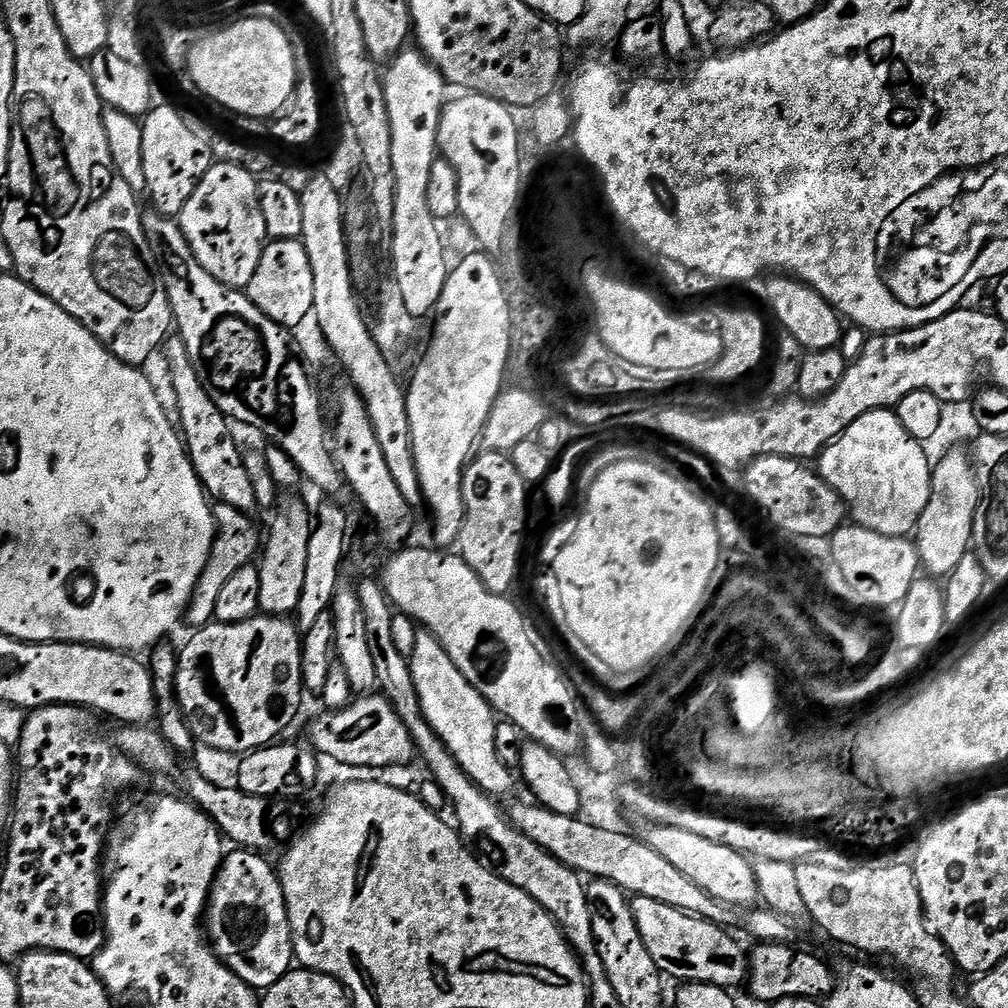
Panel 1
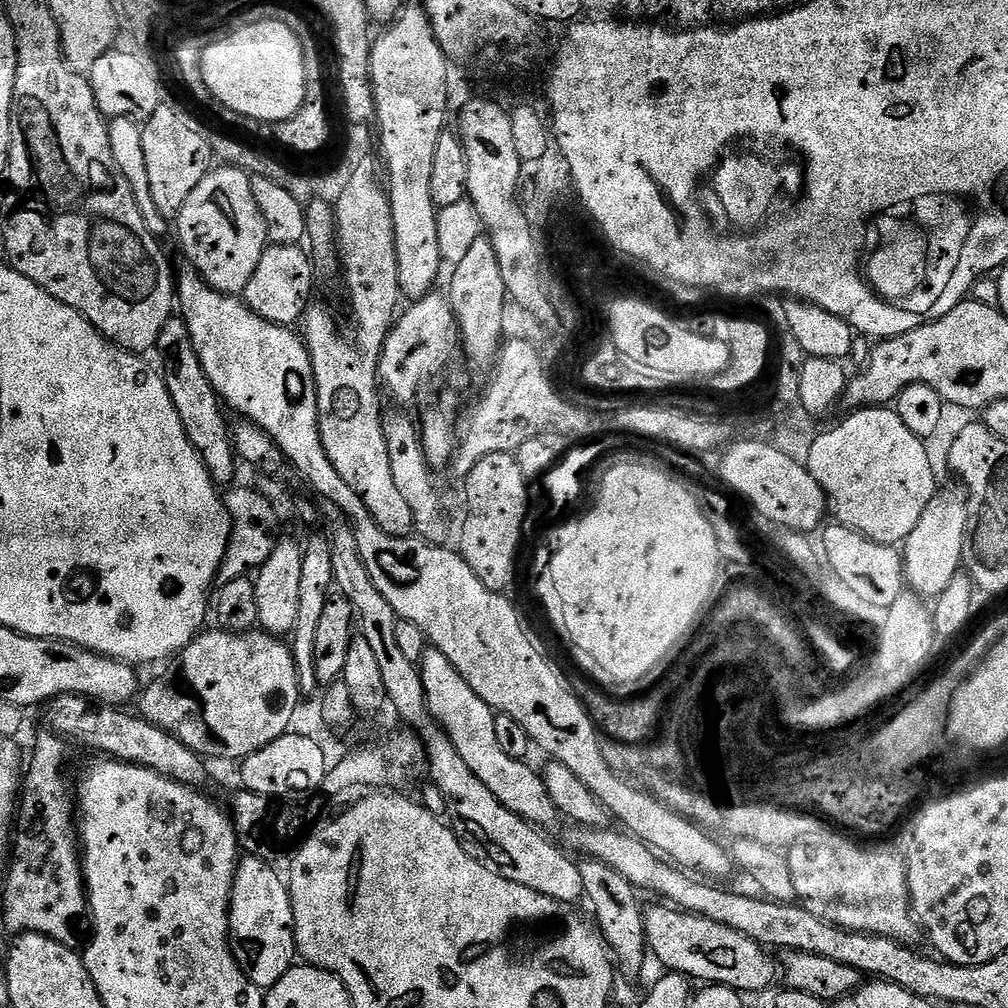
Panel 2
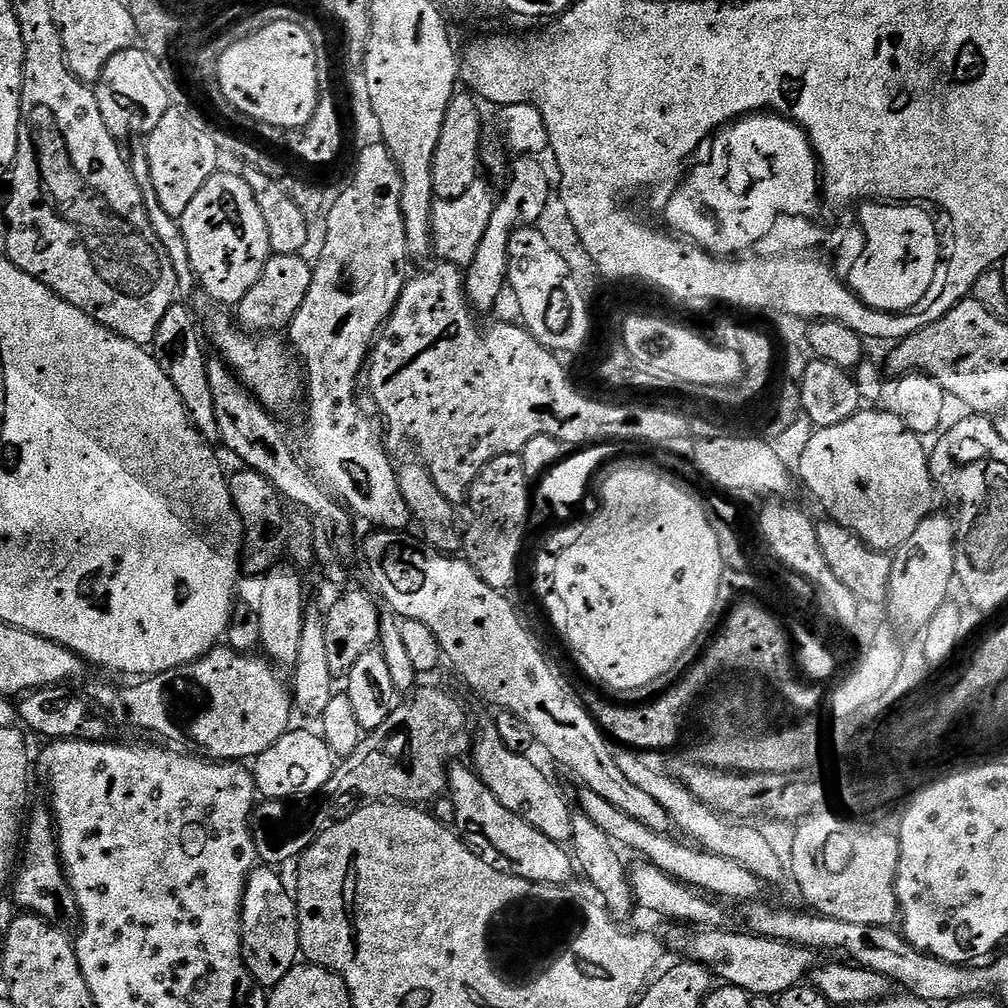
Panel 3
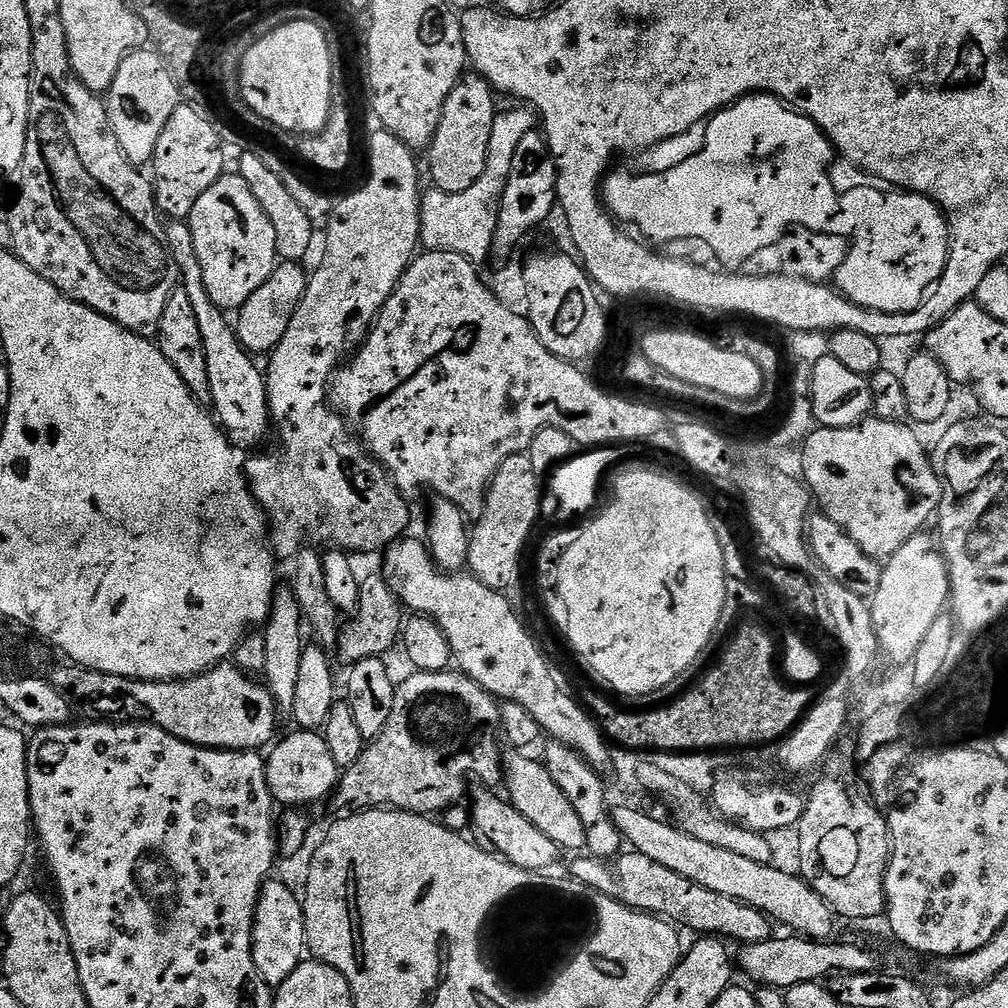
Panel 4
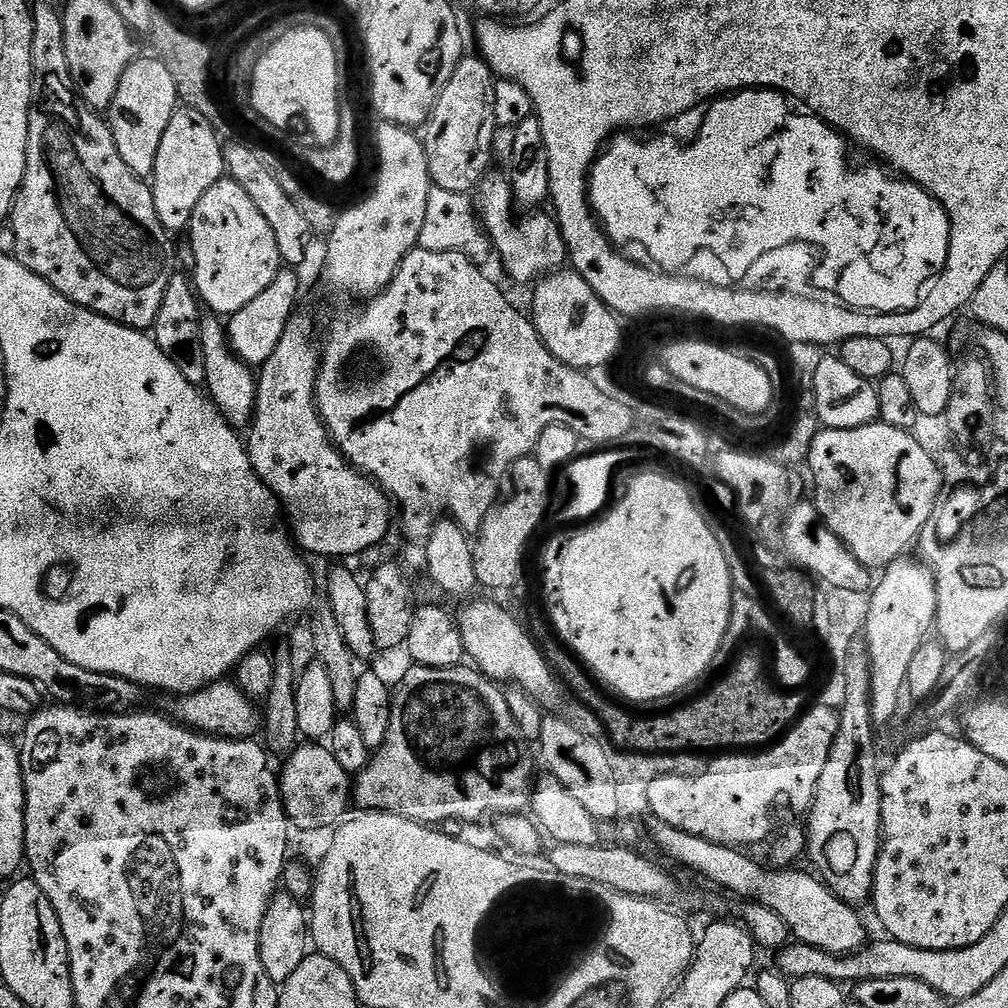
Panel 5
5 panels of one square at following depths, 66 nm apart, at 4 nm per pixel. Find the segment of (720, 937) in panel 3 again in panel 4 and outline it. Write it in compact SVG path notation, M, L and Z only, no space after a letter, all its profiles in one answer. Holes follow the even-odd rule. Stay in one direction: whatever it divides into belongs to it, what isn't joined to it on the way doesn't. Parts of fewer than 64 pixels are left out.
M784 934L779 938L773 938L766 942L758 942L757 944L749 944L741 947L738 952L738 964L748 971L748 976L752 980L757 980L757 985L766 988L779 988L787 990L790 986L798 986L802 982L824 982L829 978L846 974L866 974L867 972L875 972L881 967L880 960L868 948L863 948L860 944L832 944L828 940L809 940L807 936L799 934Z

